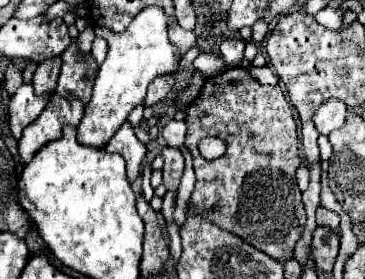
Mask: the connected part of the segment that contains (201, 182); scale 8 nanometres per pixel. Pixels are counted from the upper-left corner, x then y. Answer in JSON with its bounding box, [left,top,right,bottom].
[183,67,305,263]

